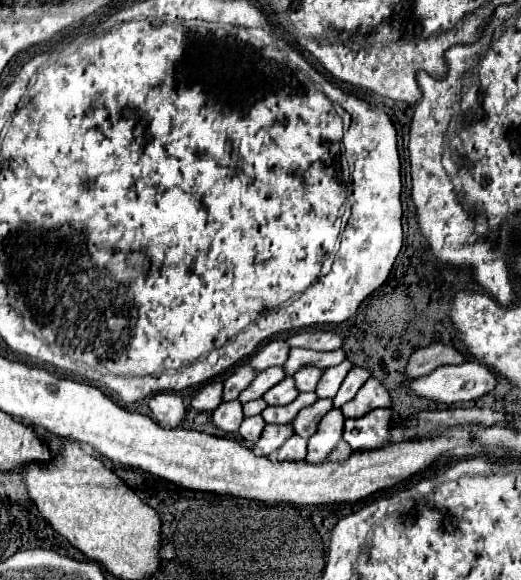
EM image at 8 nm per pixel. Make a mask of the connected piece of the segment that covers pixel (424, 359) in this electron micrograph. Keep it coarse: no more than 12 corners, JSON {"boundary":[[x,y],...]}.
{"boundary":[[454,346],[418,348],[406,366],[408,378],[420,378],[440,366],[464,364]]}

